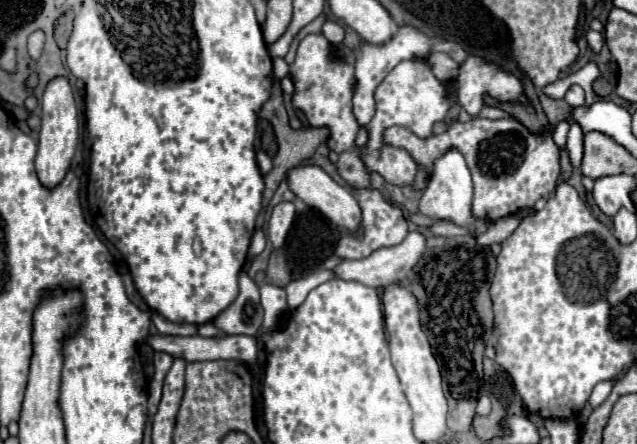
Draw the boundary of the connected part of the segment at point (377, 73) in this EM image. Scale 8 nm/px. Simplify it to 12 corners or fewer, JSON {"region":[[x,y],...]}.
{"region":[[402,26],[390,44],[364,44],[354,64],[352,112],[366,126],[374,90],[402,60],[434,40]]}

